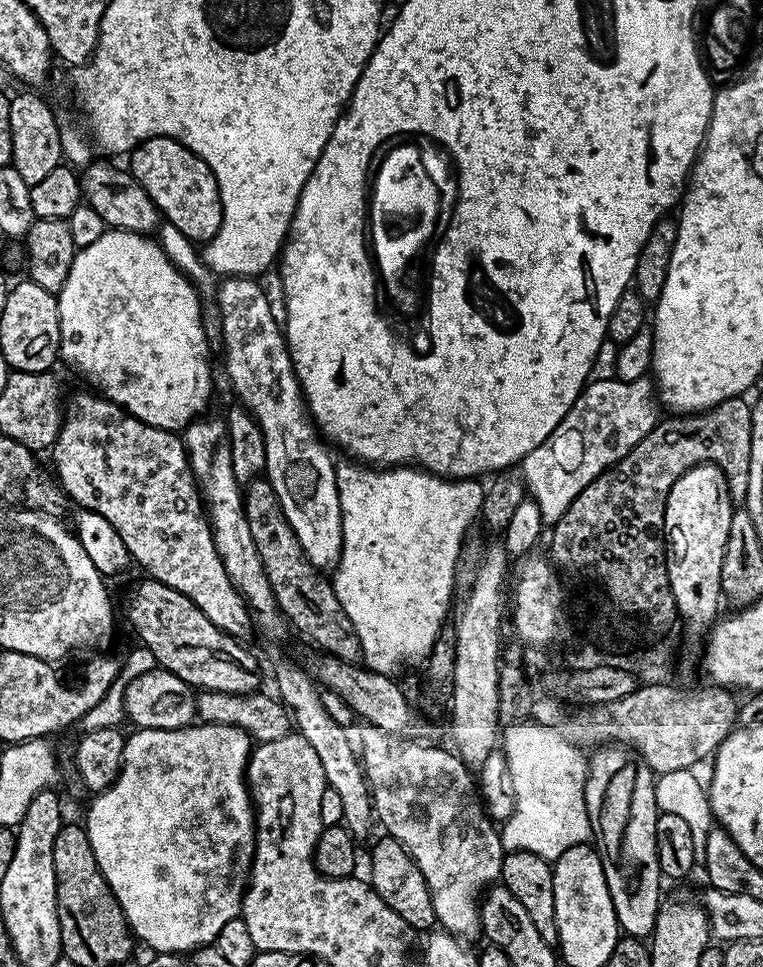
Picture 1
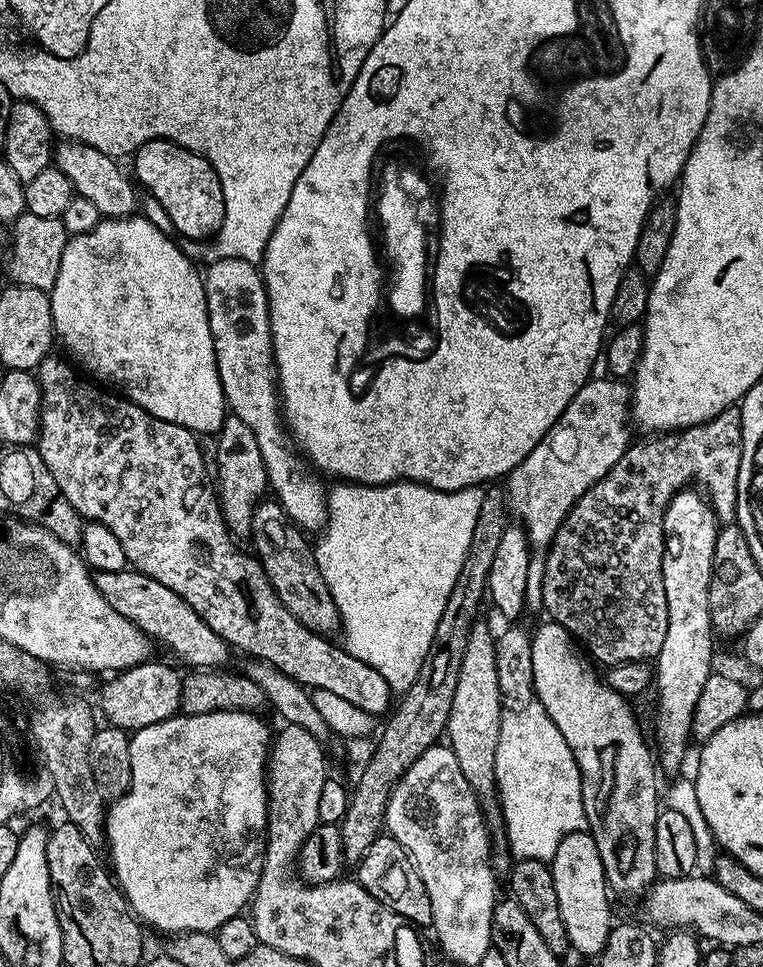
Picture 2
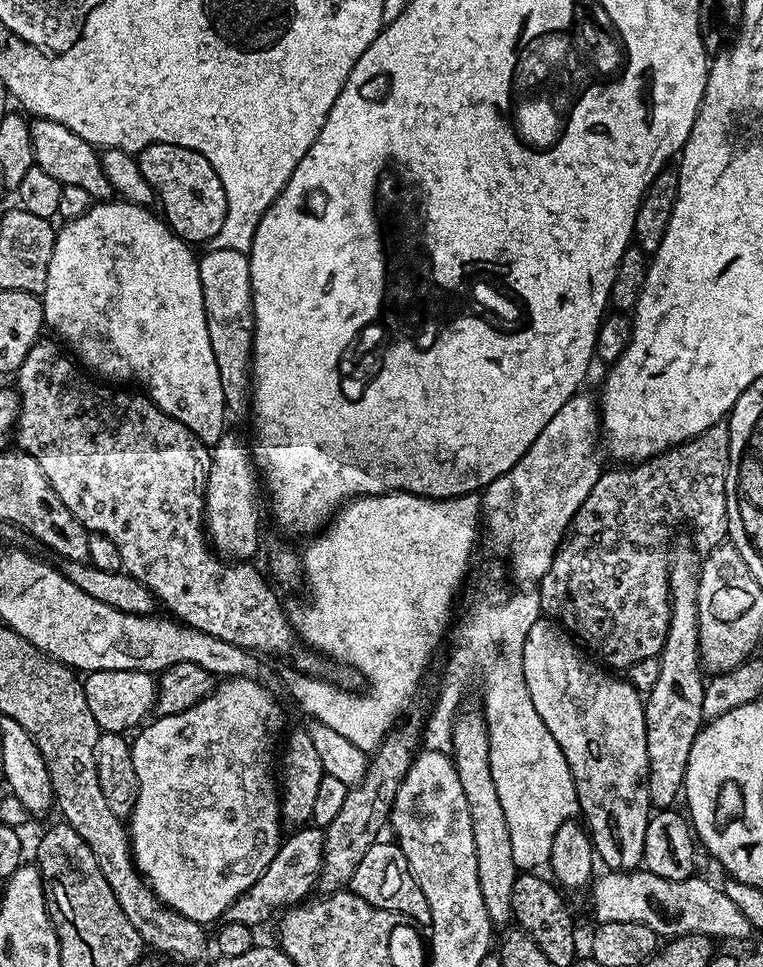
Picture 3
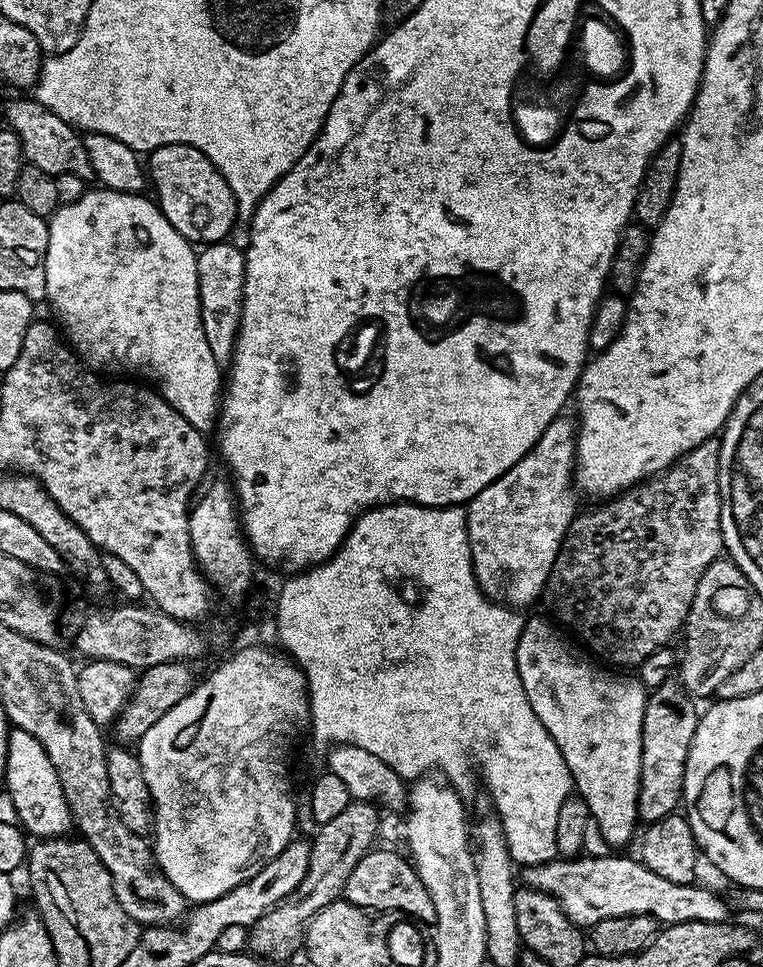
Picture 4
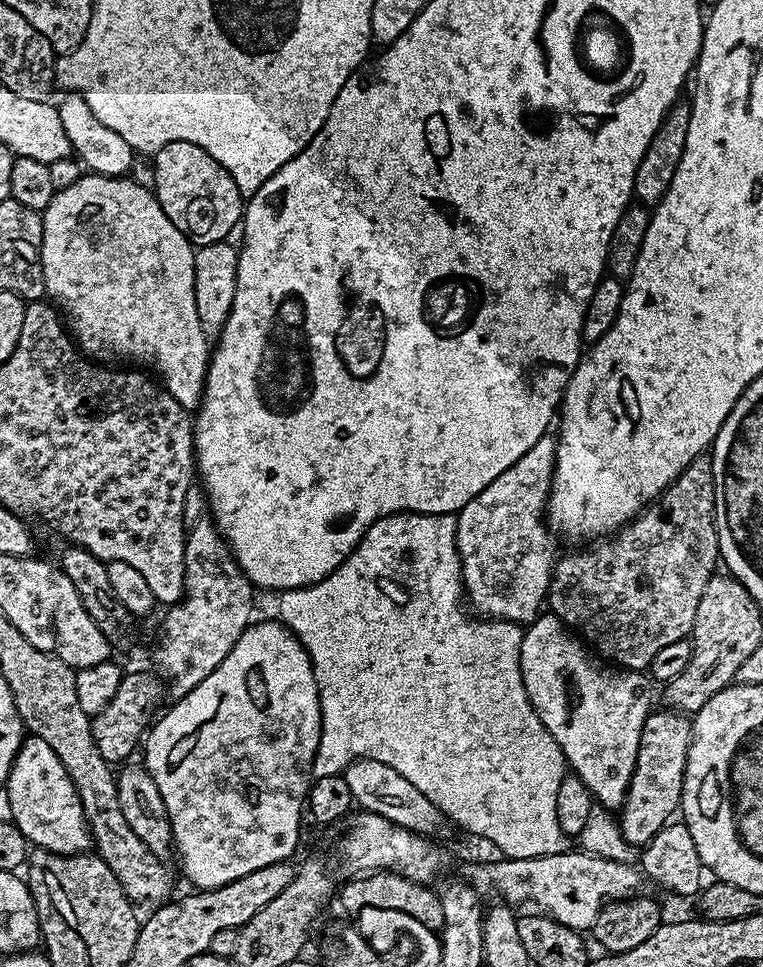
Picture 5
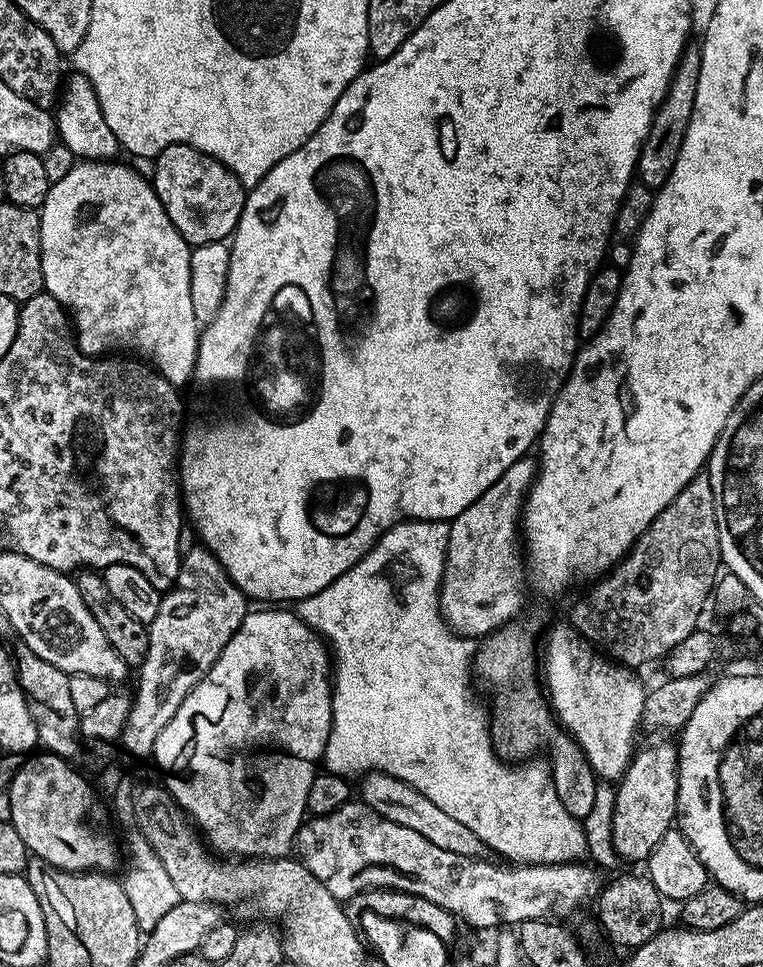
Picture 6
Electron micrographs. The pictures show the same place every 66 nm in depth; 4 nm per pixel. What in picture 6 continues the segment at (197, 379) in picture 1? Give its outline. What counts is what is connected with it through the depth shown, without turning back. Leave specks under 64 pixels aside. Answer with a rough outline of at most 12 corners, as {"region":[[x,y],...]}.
{"region":[[81,159],[40,209],[86,356],[183,386],[190,247],[155,188]]}

